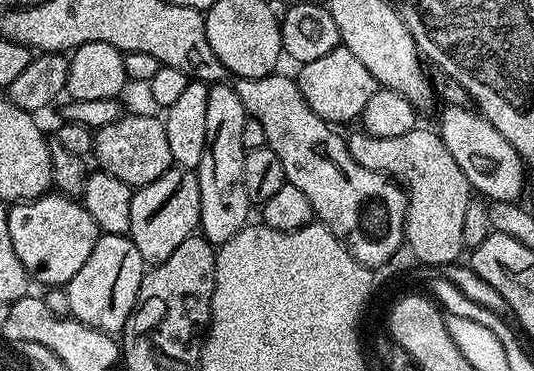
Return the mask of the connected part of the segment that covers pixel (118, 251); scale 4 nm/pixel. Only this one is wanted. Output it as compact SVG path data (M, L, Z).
M101 233L99 240L94 244L94 252L90 252L86 264L78 268L78 276L68 281L66 289L69 296L69 315L90 328L101 330L104 334L119 335L136 303L138 288L144 279L145 269L146 263L142 260L142 252L134 248L132 239L127 234Z

